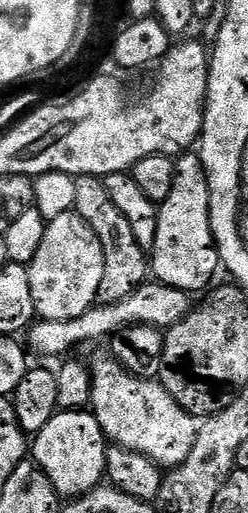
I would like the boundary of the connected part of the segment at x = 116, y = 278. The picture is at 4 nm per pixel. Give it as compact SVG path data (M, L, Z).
M76 176L75 209L92 226L92 230L100 238L100 246L104 246L104 279L100 282L98 304L115 304L120 298L128 298L140 285L147 283L152 272L152 264L148 259L147 249L136 242L132 234L132 225L128 218L120 214L116 202L112 202L112 194L108 194L108 186L101 176Z

